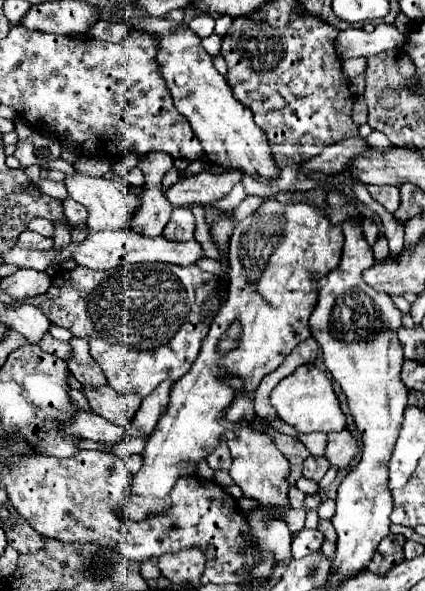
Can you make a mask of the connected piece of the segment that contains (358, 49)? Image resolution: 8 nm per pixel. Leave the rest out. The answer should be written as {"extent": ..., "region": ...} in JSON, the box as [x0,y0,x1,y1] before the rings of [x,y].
{"extent":[335,24,405,58],"region":[[[379,24],[371,34],[363,28],[349,28],[341,32],[341,38],[335,40],[335,50],[339,58],[367,58],[385,50],[401,46],[405,34],[399,32],[393,24]]]}

